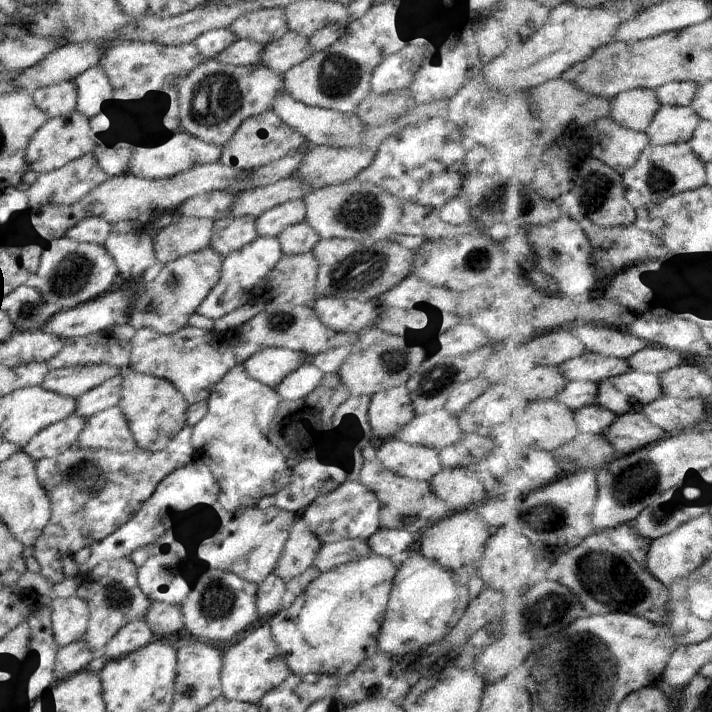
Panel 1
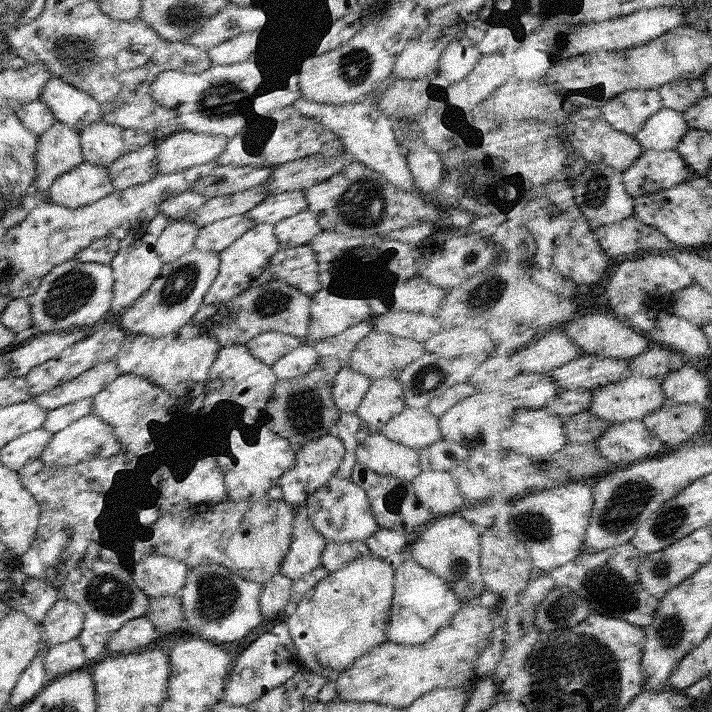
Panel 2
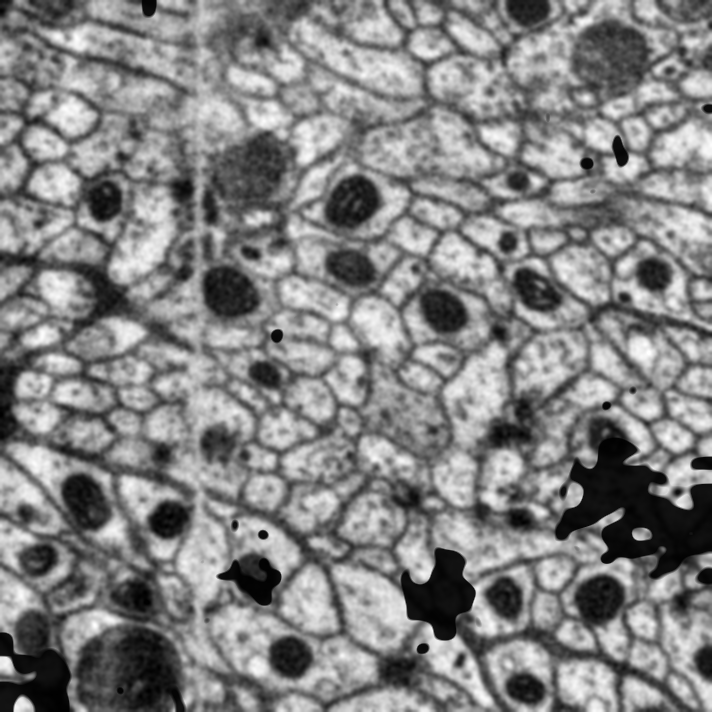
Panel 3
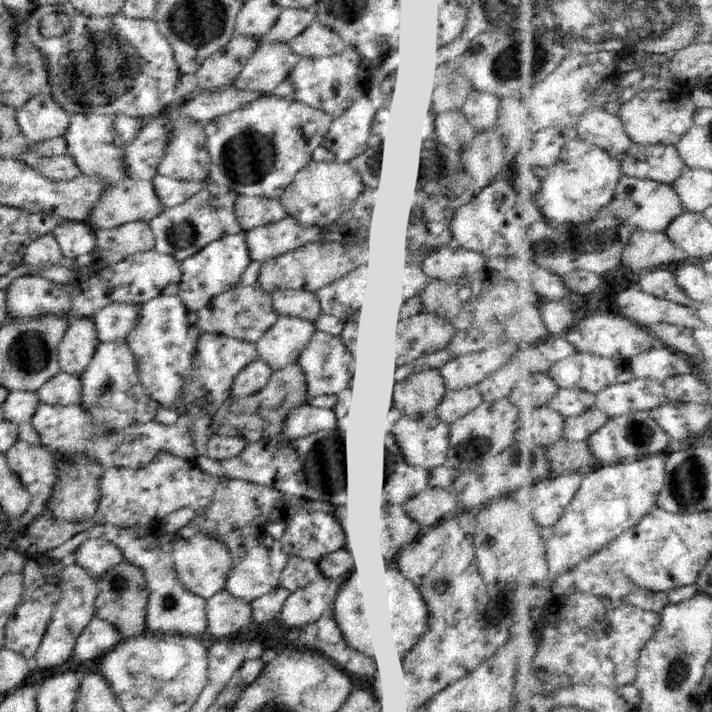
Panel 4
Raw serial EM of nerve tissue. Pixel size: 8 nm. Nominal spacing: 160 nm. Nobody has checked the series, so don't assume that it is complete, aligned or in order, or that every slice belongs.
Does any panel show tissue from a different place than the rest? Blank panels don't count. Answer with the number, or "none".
none

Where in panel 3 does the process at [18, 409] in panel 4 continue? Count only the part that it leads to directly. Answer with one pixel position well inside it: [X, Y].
[646, 404]

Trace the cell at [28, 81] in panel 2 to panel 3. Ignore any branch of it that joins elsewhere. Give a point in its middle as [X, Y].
[703, 84]

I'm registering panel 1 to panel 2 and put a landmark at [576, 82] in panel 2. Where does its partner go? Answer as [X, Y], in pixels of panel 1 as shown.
[582, 86]

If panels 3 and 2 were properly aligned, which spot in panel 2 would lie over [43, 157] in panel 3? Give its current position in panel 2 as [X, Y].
[661, 152]

